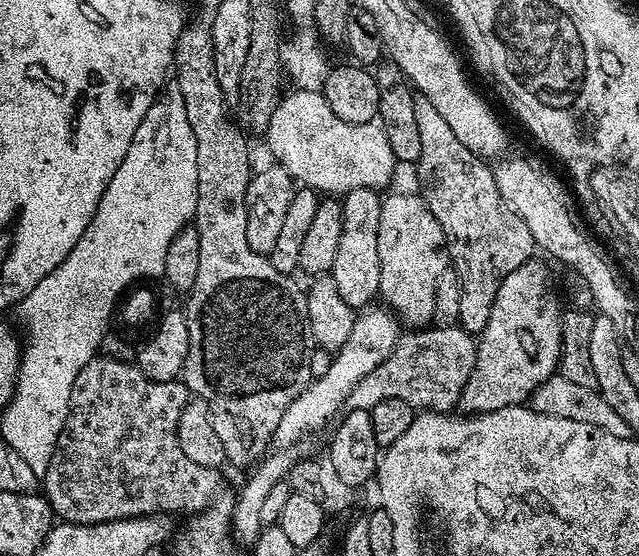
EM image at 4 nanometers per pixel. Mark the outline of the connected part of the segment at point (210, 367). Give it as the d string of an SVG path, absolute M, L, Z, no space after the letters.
M195 21L184 28L183 34L177 39L175 44L175 59L173 62L173 77L181 87L181 99L185 99L185 111L189 115L189 127L193 127L193 135L197 139L197 207L193 218L193 228L199 235L201 243L201 259L197 263L197 283L189 290L191 297L185 304L187 322L189 323L189 355L185 359L185 367L181 374L181 380L188 390L198 400L203 401L211 409L211 418L213 419L213 428L217 430L217 436L221 439L221 447L225 447L225 455L230 464L254 466L268 452L267 444L272 444L277 427L281 423L281 417L291 403L307 386L311 384L310 375L310 355L313 348L311 339L311 328L309 327L309 315L307 314L307 294L302 288L295 286L295 277L277 271L273 267L270 256L253 251L249 243L249 234L247 226L247 188L253 176L251 169L251 157L247 154L247 137L238 124L231 122L231 113L227 96L221 91L221 83L217 81L215 74L215 48L213 47L213 38L211 38L211 22Z

